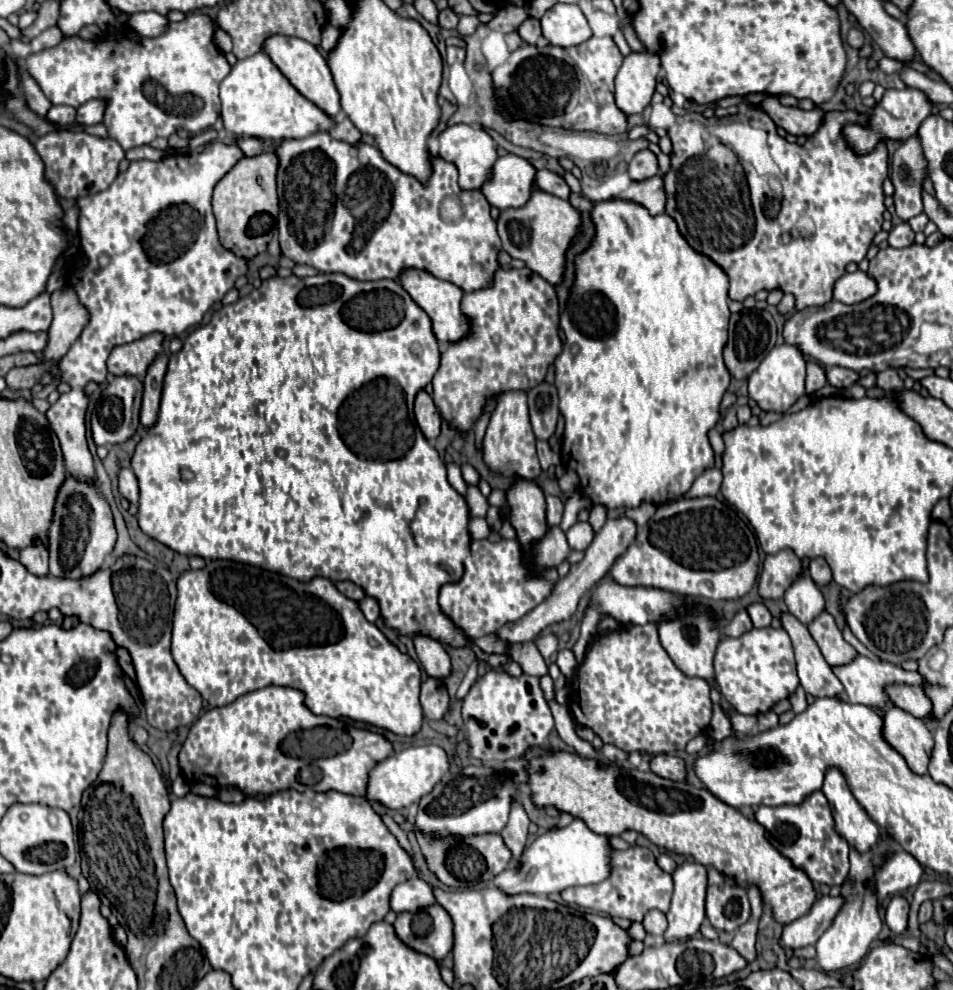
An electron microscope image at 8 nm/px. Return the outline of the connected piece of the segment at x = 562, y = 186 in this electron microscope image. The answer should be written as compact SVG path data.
M546 168L536 170L534 186L536 186L538 190L544 190L544 192L548 192L548 194L552 194L552 196L558 196L558 198L564 198L564 200L566 200L568 194L570 194L570 188L568 188L568 184L564 182L564 178L560 178L558 174L554 174L554 172L546 170Z

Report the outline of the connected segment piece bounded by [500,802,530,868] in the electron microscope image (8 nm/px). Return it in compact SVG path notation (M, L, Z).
M516 802L512 804L510 810L510 820L506 824L506 828L500 832L508 850L512 852L512 868L516 868L516 864L520 864L520 856L524 854L526 848L526 840L528 840L528 816L522 810L522 806Z

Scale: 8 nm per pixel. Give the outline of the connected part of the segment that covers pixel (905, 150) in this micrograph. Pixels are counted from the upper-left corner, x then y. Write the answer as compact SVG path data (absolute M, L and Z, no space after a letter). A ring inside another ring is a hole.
M910 136L890 158L890 180L894 182L894 206L900 220L908 222L922 212L922 178L926 158L920 148L918 136Z

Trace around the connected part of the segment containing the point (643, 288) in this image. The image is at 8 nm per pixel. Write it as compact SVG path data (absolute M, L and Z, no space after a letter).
M600 200L592 204L590 220L594 222L596 234L590 246L576 254L574 258L574 284L560 312L560 328L564 330L564 346L558 354L556 366L556 388L560 396L560 414L564 414L564 440L562 440L562 462L574 468L580 476L580 492L588 494L592 502L612 506L640 506L642 502L662 504L682 498L682 494L692 486L694 478L706 468L714 466L714 452L708 442L708 430L720 420L718 406L730 384L730 374L722 360L722 348L728 338L728 276L726 272L708 256L700 256L686 240L680 236L672 216L656 214L652 216L642 204L630 200Z

